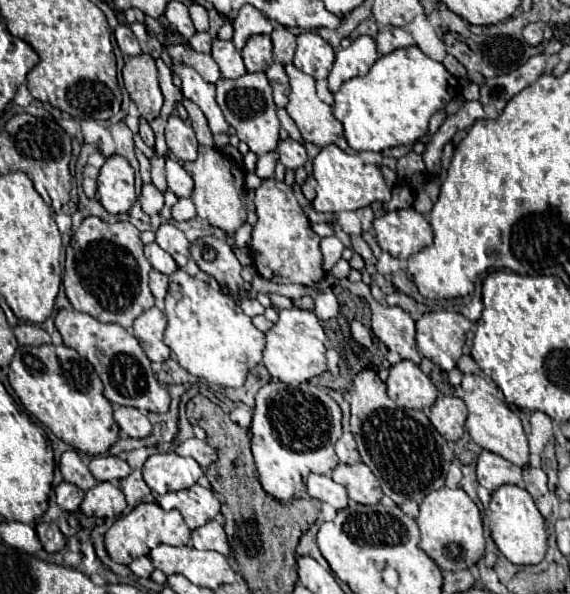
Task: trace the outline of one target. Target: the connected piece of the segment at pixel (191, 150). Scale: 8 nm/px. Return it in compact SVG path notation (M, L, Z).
M169 116L167 126L165 126L165 138L169 152L181 160L189 162L197 158L197 138L193 134L193 128L187 126L179 116Z

